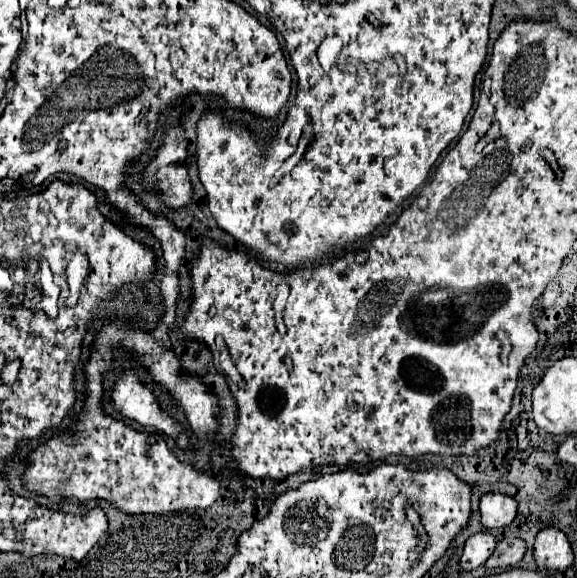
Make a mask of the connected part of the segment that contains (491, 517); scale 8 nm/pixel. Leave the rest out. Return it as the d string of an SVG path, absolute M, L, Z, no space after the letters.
M488 492L480 500L480 514L486 530L506 528L518 514L518 502L508 494Z

